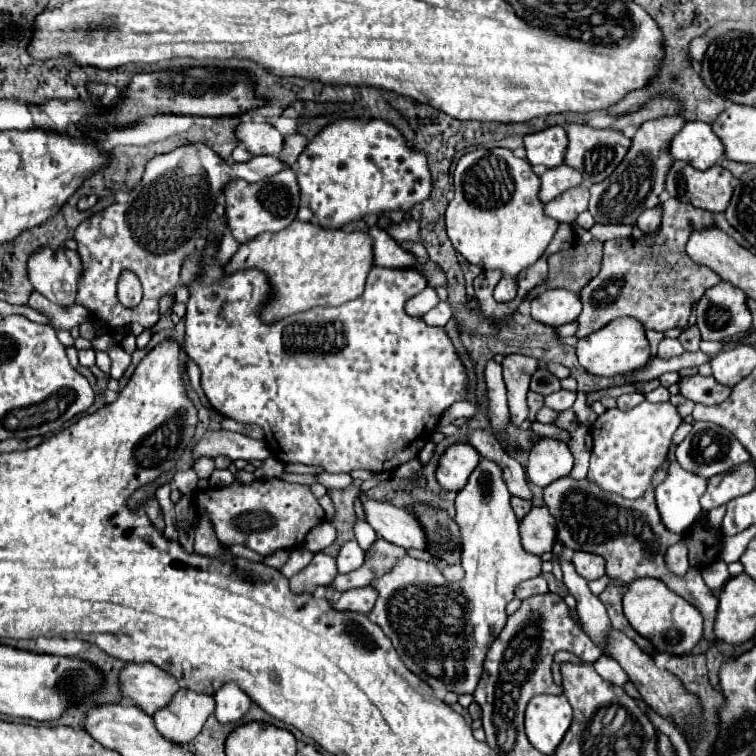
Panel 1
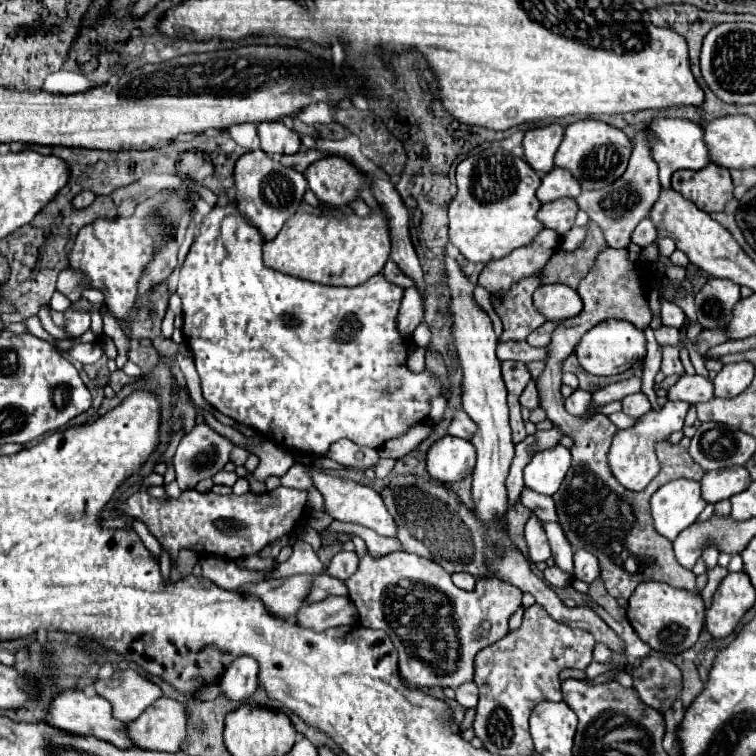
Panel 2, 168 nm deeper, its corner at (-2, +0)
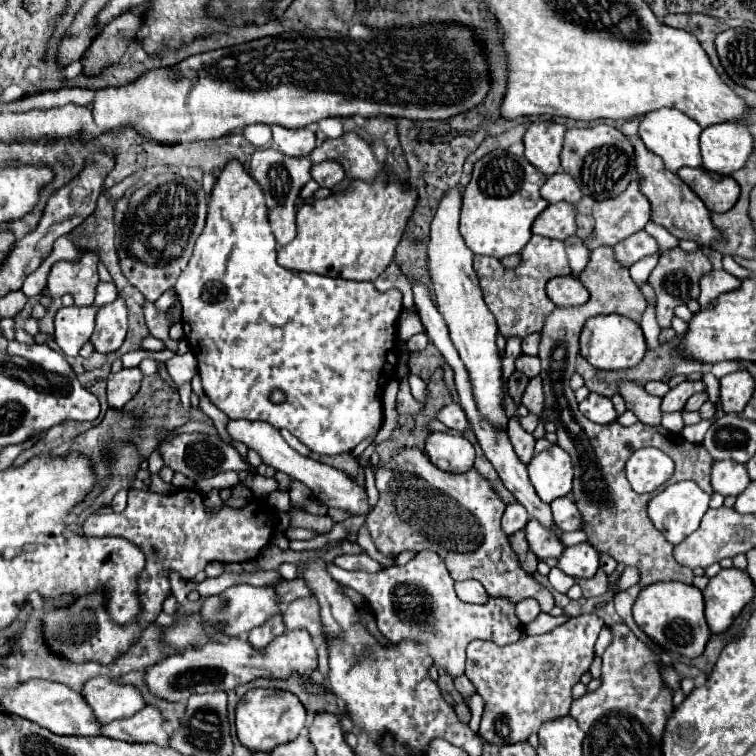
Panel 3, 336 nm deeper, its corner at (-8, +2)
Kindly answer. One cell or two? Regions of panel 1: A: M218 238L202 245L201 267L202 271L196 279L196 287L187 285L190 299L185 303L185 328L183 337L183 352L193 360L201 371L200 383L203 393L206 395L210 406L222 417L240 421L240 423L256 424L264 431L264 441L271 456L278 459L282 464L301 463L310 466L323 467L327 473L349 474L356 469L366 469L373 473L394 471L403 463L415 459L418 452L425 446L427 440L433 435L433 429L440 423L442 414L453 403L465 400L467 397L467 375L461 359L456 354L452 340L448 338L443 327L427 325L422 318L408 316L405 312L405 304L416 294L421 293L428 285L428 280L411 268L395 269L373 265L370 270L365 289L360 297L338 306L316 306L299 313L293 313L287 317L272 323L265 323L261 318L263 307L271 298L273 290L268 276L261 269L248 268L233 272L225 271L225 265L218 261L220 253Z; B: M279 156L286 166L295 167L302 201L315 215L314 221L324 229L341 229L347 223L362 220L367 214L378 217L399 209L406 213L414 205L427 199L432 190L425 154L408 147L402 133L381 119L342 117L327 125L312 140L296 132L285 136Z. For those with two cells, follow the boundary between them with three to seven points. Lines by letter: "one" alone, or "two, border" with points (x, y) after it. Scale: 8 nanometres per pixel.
A: one
B: two, border (309, 140), (305, 149), (296, 159), (295, 167)

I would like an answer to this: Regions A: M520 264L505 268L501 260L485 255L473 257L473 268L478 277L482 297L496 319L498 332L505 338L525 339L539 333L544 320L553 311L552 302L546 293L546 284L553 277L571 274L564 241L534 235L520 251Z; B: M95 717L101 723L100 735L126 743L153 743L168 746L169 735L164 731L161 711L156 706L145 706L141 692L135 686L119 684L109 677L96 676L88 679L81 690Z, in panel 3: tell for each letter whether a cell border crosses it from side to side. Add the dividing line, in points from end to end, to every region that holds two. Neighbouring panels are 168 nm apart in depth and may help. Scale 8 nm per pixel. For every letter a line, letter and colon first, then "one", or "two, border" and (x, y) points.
A: one
B: two, border (144, 705), (138, 712), (130, 716), (116, 718), (101, 726)

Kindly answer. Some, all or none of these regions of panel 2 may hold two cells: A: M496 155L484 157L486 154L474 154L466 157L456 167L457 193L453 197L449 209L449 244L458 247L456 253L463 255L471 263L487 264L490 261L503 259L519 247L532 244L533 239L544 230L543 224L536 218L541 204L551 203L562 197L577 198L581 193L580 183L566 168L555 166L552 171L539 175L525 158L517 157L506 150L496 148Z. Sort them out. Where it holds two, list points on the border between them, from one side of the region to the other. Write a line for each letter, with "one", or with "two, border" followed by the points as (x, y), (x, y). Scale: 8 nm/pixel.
A: two, border (541, 175), (540, 184), (535, 190), (535, 197), (541, 203)

